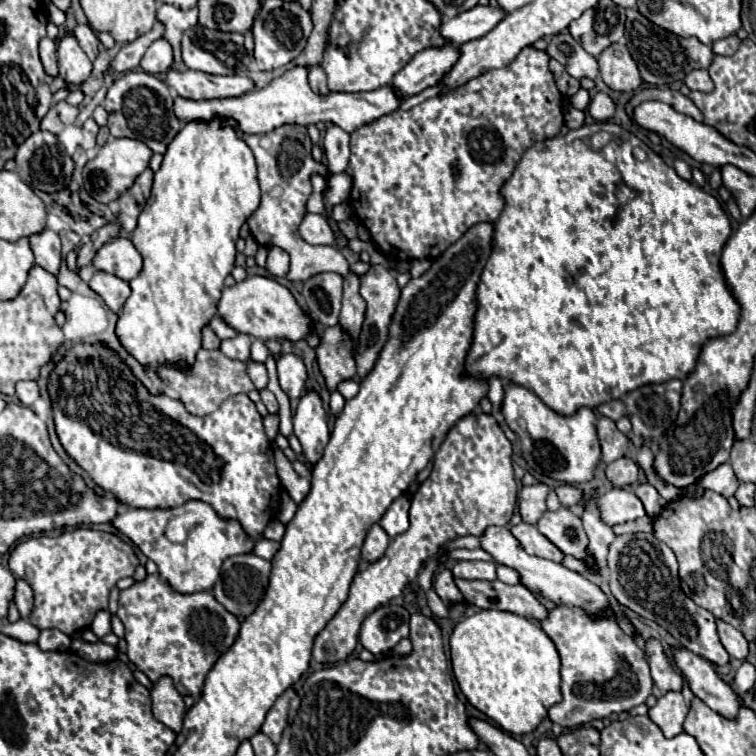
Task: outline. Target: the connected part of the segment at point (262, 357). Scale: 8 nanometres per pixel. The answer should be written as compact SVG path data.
M253 340L253 344L251 344L251 358L257 360L257 362L265 362L267 356L269 356L269 350L267 350L265 342L263 340Z

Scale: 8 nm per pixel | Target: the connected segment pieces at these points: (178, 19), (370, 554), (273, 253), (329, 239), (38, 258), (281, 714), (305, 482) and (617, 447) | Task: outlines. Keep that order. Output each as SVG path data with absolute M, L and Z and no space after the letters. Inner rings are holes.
M161 4L159 8L159 14L157 18L161 22L165 22L165 40L171 42L173 50L175 50L175 66L183 66L181 58L177 58L177 46L179 46L179 40L181 40L181 34L197 24L197 8L191 8L191 10L177 10L175 6L169 6L169 4Z
M375 524L369 532L367 532L367 538L365 538L365 544L363 544L363 548L361 548L361 558L365 560L365 562L375 562L375 560L379 560L383 554L385 554L385 550L387 550L387 546L389 546L389 536L387 536L387 532L379 526L379 524Z
M269 248L267 270L269 270L269 274L273 274L277 278L287 276L287 272L289 272L289 254L281 248Z
M305 214L299 226L299 234L307 244L313 244L313 246L333 246L335 244L333 230L323 214Z
M43 228L39 234L31 234L31 250L35 254L35 262L49 270L51 274L57 274L59 264L61 264L61 240L57 232L51 228Z
M289 688L287 692L283 692L277 702L273 704L273 708L267 712L267 718L261 726L261 732L267 734L275 744L279 744L281 740L281 734L283 734L283 728L287 724L287 708L289 708L289 700L293 698L293 688Z
M275 450L275 466L277 466L277 474L279 474L279 478L281 478L283 488L285 488L285 490L289 492L289 496L299 504L299 502L305 498L305 494L309 492L309 486L311 486L309 478L299 476L299 474L293 470L291 462L287 460L287 456L285 456L281 450Z
M601 416L599 422L597 422L597 434L599 434L599 440L601 440L603 462L613 462L627 452L629 438L615 428L613 420Z

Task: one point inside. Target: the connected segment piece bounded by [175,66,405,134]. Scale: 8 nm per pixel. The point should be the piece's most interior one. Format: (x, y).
(288, 99)

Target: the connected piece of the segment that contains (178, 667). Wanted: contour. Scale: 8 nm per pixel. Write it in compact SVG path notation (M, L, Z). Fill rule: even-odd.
M149 574L143 582L121 590L117 616L125 626L129 660L145 672L151 682L161 676L171 676L181 694L195 698L203 688L209 668L233 644L239 632L239 620L229 614L211 592L179 594L161 574Z

